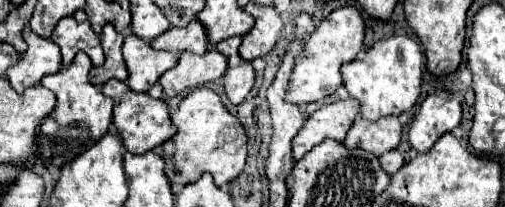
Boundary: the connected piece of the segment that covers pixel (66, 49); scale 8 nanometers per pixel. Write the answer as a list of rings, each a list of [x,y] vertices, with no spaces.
[[[63,17],[57,23],[57,27],[51,35],[51,41],[55,45],[59,45],[59,49],[61,49],[63,67],[71,65],[77,51],[85,51],[89,55],[89,59],[93,61],[93,65],[103,65],[103,61],[105,61],[99,37],[91,31],[89,21],[77,23],[73,17]]]

